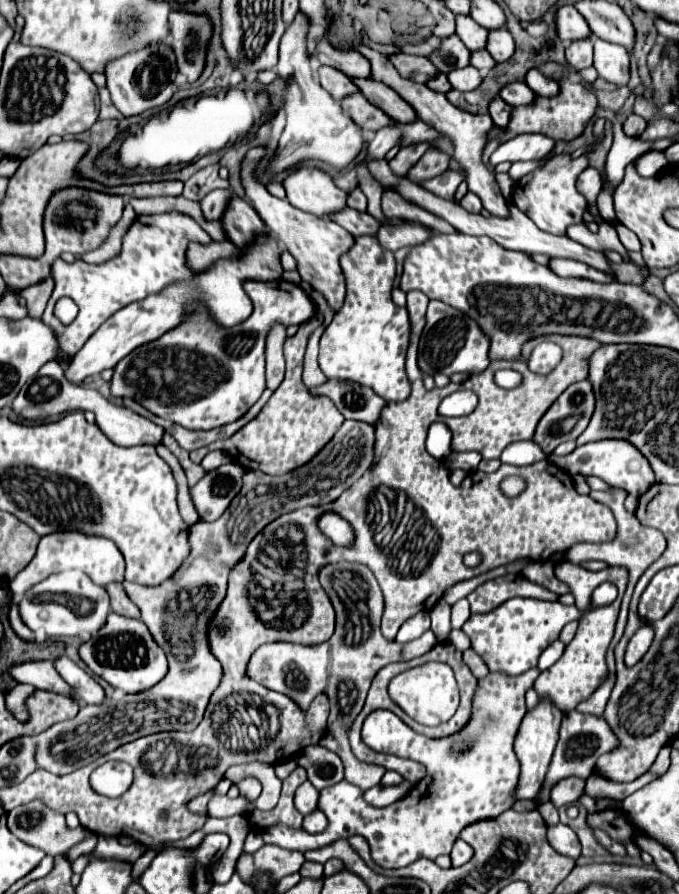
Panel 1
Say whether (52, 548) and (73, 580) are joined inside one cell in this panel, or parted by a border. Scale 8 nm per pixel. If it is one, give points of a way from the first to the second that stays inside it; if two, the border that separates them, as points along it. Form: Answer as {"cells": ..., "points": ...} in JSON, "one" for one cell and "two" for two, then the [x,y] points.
{"cells":"two","points":[[18,596],[26,594],[30,587],[33,587],[36,583],[41,583],[52,573],[59,573],[65,570],[83,571],[96,585],[105,586]]}

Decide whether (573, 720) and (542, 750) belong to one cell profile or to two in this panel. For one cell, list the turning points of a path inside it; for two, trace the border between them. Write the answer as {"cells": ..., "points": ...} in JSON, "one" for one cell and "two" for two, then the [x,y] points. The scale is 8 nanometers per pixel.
{"cells":"two","points":[[541,802],[539,793],[542,789],[542,786],[545,783],[545,778],[552,757],[556,745],[559,741],[559,730],[562,722],[563,712]]}

